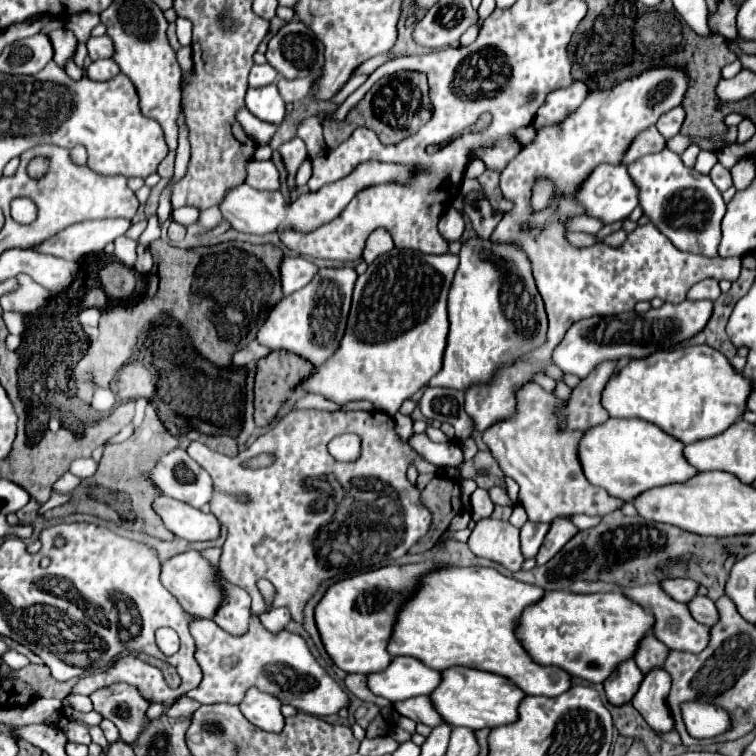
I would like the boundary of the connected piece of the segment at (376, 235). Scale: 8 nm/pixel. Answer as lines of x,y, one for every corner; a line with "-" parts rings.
376,229
366,241
366,249
364,249
362,257
366,263
372,263
378,255
390,251
392,247
394,247
394,241
392,241
390,233
386,229

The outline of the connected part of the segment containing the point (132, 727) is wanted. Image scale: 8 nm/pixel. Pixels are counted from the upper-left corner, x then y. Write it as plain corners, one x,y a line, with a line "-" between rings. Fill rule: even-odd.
114,683
106,689
94,691
90,699
94,703
94,711
98,711
104,719
110,719
118,727
120,739
124,743
136,741
136,737
148,723
144,711
150,703
138,693
134,685

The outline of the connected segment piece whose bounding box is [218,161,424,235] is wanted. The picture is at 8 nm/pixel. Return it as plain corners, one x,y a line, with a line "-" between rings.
364,161
362,165
358,165
358,169
354,169
348,177
336,181
336,183
328,183
324,185
318,193
302,193
292,205
284,205
282,193
280,191
260,191
254,189
246,183
236,185
234,189
230,189
230,193
226,193
226,197
220,201
220,211
222,211
222,219
230,221
230,225
242,233
256,233
256,235
264,235
270,231
282,231
286,227
296,229
296,231
312,231
320,225
324,225
326,221
332,221
334,217
338,217
338,213
350,203
350,199
372,185
382,185
386,181
394,181
400,185
408,185
420,171
424,171
424,167
420,165
398,165
398,163
382,163
382,161

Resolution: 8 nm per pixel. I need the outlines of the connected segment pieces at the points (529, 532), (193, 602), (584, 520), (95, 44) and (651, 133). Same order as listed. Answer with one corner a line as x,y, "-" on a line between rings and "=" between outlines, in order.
526,523
520,531
520,543
522,543
522,555
526,559
532,559
536,557
542,541
544,541
544,535
548,533
548,527
546,523
=
184,551
184,553
178,553
176,557
166,559
162,563
160,581
192,615
212,619
218,605
222,603
222,589
218,589
216,585
216,573
214,569
210,569
210,563
198,555
198,551
=
574,515
574,517
570,517
570,521
582,531
582,529
590,529
590,527
594,527
598,521
600,521
600,517
586,517
586,515
=
102,35
102,37
90,37
88,39
88,55
92,61
96,59
108,59
114,55
114,45
110,41
110,37
=
652,125
650,129
644,129
632,143
630,143
630,149
626,149
626,157
624,157
624,165
636,161
638,157
642,155
648,155
648,153
658,153
666,147
666,139
658,133
658,129

